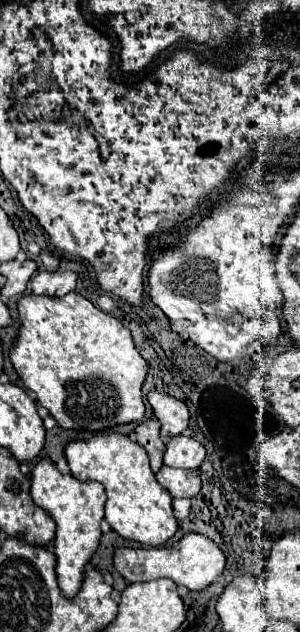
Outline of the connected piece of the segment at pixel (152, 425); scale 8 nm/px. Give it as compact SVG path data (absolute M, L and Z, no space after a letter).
M156 418L140 422L134 430L134 438L140 446L144 446L144 450L150 456L152 472L158 474L158 470L162 468L162 458L164 458L164 450L166 450L166 444L160 438L160 422Z

